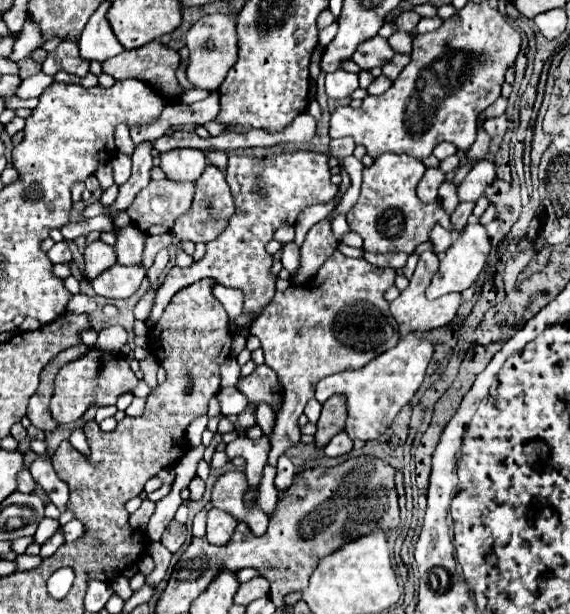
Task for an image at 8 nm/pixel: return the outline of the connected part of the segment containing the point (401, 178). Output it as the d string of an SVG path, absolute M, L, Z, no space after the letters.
M382 153L370 167L364 167L362 189L356 205L348 211L348 225L364 239L364 249L374 253L414 253L420 243L428 241L428 235L436 223L450 229L450 215L440 201L422 203L416 195L416 185L424 175L422 161L410 155Z

